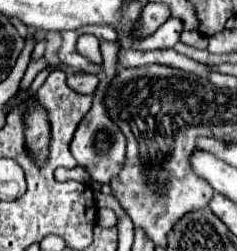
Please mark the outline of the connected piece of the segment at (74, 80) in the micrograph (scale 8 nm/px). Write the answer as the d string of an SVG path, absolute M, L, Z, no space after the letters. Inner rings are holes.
M70 73L68 75L68 85L70 89L74 89L76 93L94 93L96 87L98 87L98 77L96 75L90 75L90 73Z

